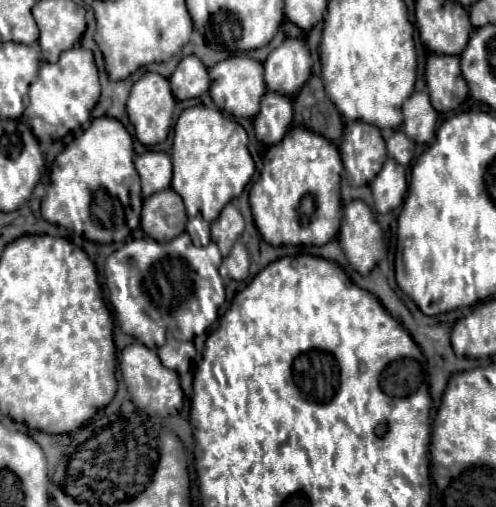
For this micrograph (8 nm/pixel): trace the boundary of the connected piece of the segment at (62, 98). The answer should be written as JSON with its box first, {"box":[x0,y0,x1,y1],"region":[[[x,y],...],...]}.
{"box":[23,44,101,142],"region":[[[77,44],[69,52],[63,52],[57,64],[45,62],[41,66],[37,80],[29,88],[29,102],[23,112],[23,118],[29,122],[39,142],[59,140],[91,118],[91,108],[95,106],[99,92],[101,88],[93,62],[93,52]]]}

